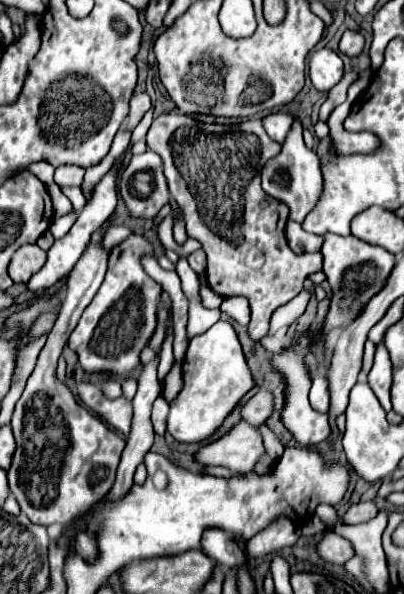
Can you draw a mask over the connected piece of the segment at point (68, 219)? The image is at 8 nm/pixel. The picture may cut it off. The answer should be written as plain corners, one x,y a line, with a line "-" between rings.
75,211
69,213
69,215
65,215
65,217
59,217
59,219
53,221
53,225
49,227
49,231
53,233
55,239
61,239
63,235
67,235
67,231
71,229
71,225
73,225
75,219
77,219
77,213

